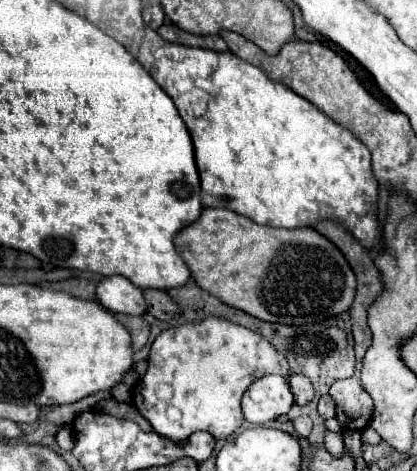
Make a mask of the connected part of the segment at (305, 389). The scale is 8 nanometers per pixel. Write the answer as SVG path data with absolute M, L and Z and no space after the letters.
M295 373L289 375L289 385L291 385L291 391L295 395L297 405L307 405L307 403L313 401L315 387L305 375L295 375Z

